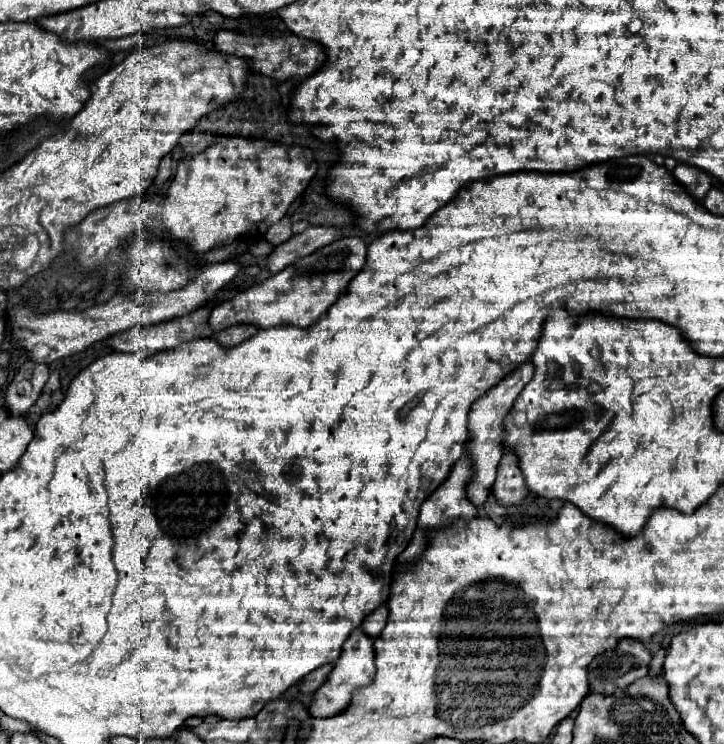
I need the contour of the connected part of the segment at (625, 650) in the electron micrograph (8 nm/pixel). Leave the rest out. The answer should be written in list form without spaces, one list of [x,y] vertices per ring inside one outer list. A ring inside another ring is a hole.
[[[623,638],[615,650],[609,650],[589,666],[591,692],[609,694],[627,688],[649,674],[651,652],[633,638]]]

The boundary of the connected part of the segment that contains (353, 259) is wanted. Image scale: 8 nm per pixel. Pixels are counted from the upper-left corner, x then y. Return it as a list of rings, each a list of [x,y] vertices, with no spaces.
[[[339,238],[325,248],[303,256],[295,264],[285,270],[273,274],[261,284],[255,284],[243,292],[237,292],[235,298],[217,304],[211,312],[209,326],[213,332],[225,330],[233,324],[251,324],[257,328],[273,328],[273,326],[297,326],[307,328],[313,324],[327,308],[339,298],[339,294],[347,288],[349,280],[361,272],[365,266],[367,246],[361,238]]]

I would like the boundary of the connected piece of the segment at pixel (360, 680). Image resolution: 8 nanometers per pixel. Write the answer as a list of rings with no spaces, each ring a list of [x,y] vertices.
[[[357,628],[357,632],[353,632],[353,636],[349,636],[349,640],[343,646],[343,652],[339,656],[339,660],[333,664],[331,674],[327,676],[327,680],[319,686],[319,690],[313,694],[313,700],[309,704],[309,714],[315,718],[329,718],[333,714],[343,712],[349,706],[349,700],[353,696],[353,690],[365,684],[371,684],[373,676],[375,676],[377,668],[375,668],[375,652],[373,652],[373,640],[369,636],[365,636],[365,632],[361,632],[361,628]]]

